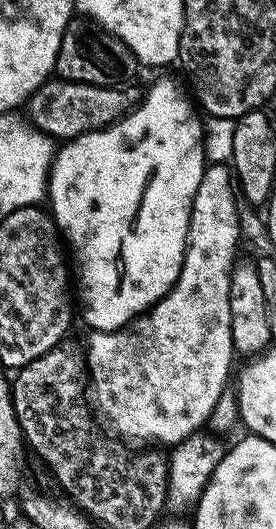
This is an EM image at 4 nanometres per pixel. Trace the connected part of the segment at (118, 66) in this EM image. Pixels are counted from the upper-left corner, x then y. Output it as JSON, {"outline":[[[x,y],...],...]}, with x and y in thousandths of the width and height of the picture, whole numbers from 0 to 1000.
{"outline":[[[264,30],[225,60],[225,83],[210,91],[199,138],[246,155],[308,155],[330,163],[449,163],[475,157],[500,134],[486,98],[442,83],[384,53],[370,53],[315,30]]]}

